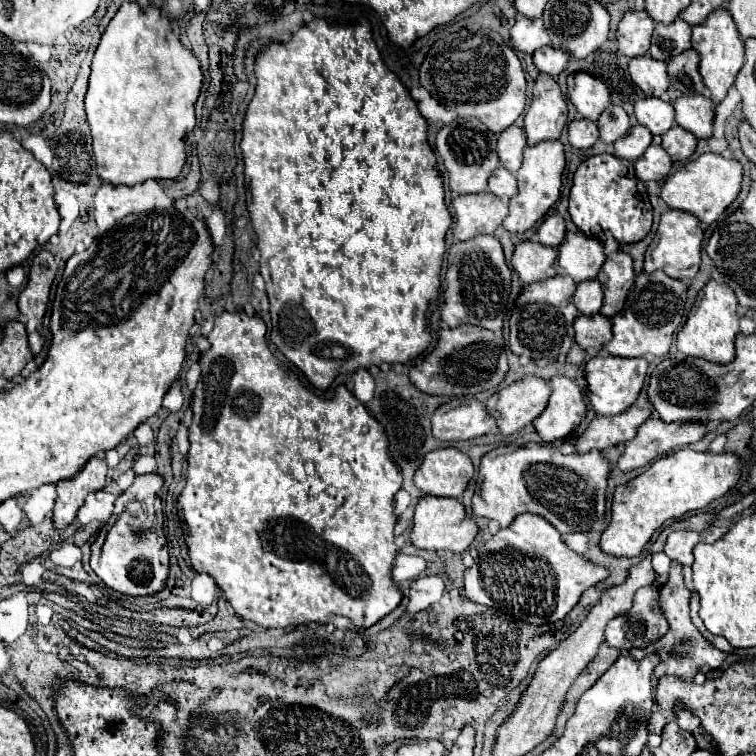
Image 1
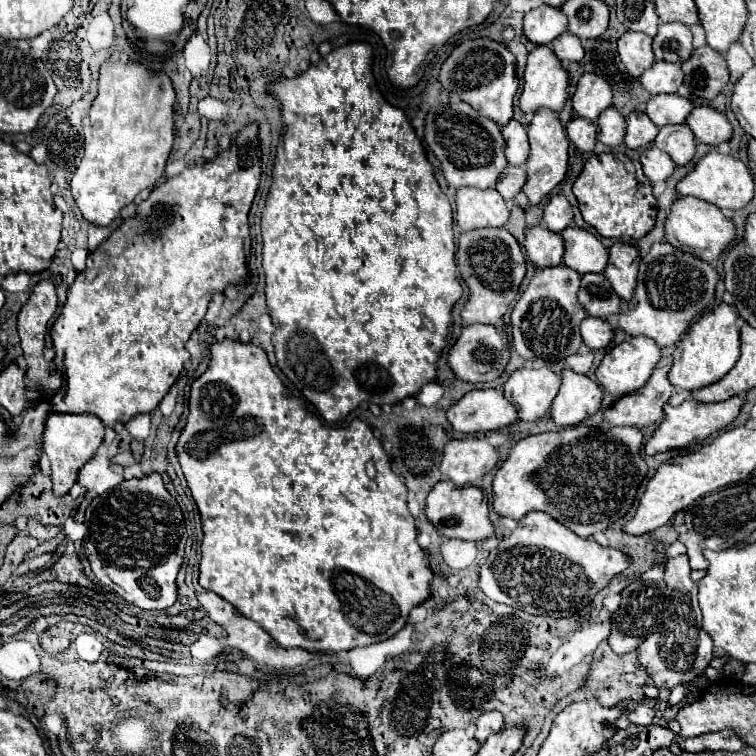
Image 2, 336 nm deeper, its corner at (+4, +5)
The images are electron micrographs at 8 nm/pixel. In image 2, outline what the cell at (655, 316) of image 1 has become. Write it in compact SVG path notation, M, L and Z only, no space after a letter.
M653 243L649 253L641 257L635 297L619 313L617 325L629 335L645 335L657 341L659 347L675 345L691 323L707 311L715 301L719 273L699 257L675 249L669 243Z

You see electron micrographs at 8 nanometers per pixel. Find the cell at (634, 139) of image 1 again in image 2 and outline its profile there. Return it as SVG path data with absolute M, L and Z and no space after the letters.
M633 111L627 119L627 135L625 147L627 149L641 149L655 141L659 127L647 117L645 111Z

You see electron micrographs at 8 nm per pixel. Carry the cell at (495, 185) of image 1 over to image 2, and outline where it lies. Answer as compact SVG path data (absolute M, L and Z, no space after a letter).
M507 165L505 167L505 173L497 181L497 191L501 193L501 197L505 201L511 201L521 191L521 187L525 185L525 181L527 181L527 173L525 173L523 167Z

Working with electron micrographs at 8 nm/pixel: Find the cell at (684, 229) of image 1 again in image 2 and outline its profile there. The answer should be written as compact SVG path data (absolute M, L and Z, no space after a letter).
M679 197L671 207L671 215L667 217L667 233L683 249L693 249L695 257L701 257L703 261L711 263L733 243L737 229L735 223L725 217L725 213L717 205L705 203L697 197Z

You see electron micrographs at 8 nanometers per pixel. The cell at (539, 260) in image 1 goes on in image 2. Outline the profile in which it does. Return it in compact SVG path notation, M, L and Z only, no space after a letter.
M535 225L525 231L525 253L537 269L559 265L565 253L565 243L561 233L547 229L545 225Z

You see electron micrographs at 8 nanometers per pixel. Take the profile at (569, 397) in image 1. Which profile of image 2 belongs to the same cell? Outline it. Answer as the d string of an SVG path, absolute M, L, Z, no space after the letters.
M565 369L561 373L561 379L563 385L553 401L551 415L555 425L559 429L565 429L575 427L577 423L595 415L601 409L603 391L587 375L579 375L571 369Z

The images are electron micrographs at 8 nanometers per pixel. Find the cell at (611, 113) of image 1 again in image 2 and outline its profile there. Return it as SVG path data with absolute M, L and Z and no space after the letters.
M611 105L599 115L599 141L607 147L619 147L625 139L625 117Z

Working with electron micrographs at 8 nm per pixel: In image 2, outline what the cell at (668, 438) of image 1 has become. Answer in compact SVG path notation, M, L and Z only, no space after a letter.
M735 395L723 403L701 403L695 399L685 399L681 405L673 407L673 405L665 405L665 419L663 423L655 429L653 437L649 439L649 443L643 447L643 451L647 455L655 455L659 451L669 451L669 449L687 449L693 443L703 443L705 439L709 439L713 433L725 429L727 425L731 425L741 407L743 407L745 399L741 395Z

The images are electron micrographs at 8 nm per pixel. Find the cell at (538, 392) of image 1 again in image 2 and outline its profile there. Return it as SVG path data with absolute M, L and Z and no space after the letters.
M523 367L511 373L507 383L503 385L503 391L507 393L507 399L515 405L519 419L537 421L551 409L559 387L561 377L551 369Z

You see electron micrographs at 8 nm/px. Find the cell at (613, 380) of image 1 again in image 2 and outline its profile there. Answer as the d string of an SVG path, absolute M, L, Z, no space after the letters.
M643 335L631 337L631 339L623 341L623 343L615 345L603 357L603 361L597 367L595 375L597 375L597 379L599 379L599 383L601 383L601 387L605 391L609 391L609 393L613 393L617 397L623 397L623 395L629 395L629 393L641 389L647 383L647 379L651 377L651 373L653 373L655 365L659 363L659 359L661 359L661 349L653 339L643 337Z

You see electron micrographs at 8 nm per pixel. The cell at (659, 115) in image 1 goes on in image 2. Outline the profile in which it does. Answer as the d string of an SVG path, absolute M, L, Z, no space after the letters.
M655 95L647 103L647 115L655 125L681 125L691 113L693 103L681 95Z

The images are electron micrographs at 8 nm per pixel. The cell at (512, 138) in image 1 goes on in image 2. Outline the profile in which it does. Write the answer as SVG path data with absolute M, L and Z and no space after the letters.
M511 119L503 127L503 137L505 137L505 157L509 165L525 165L529 157L529 141L527 141L527 131L521 123Z

